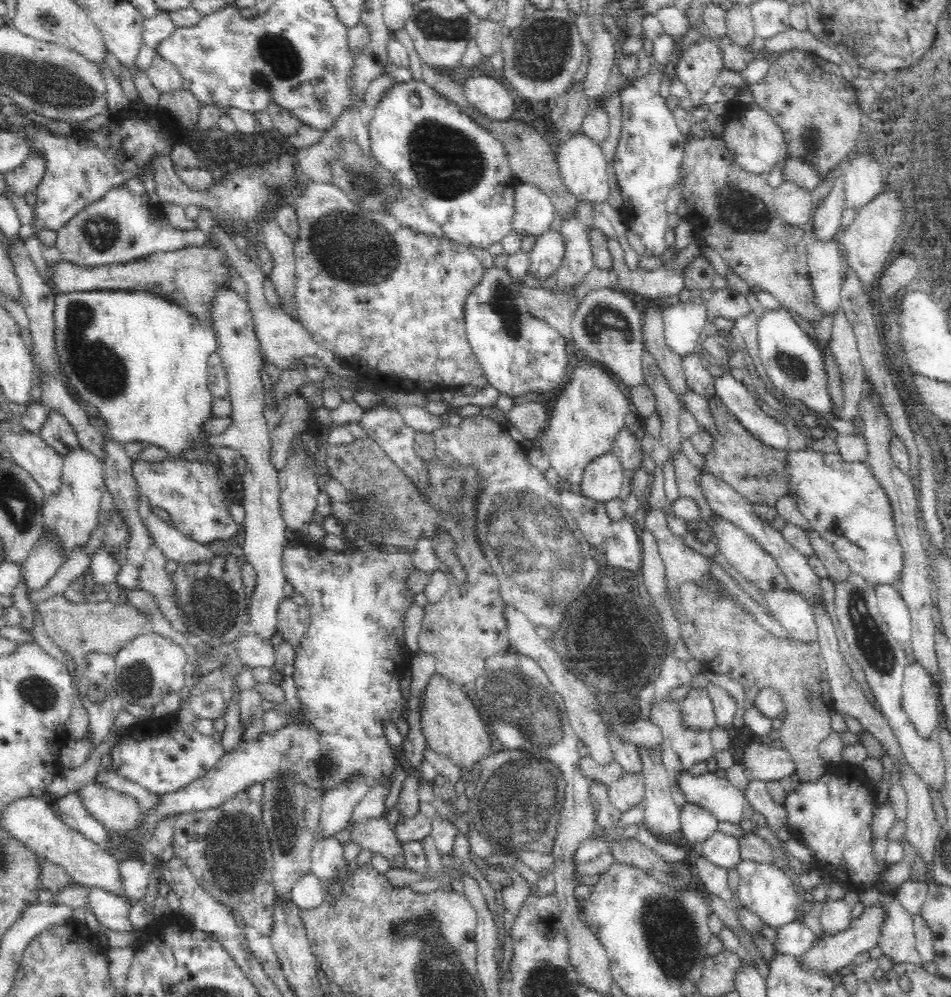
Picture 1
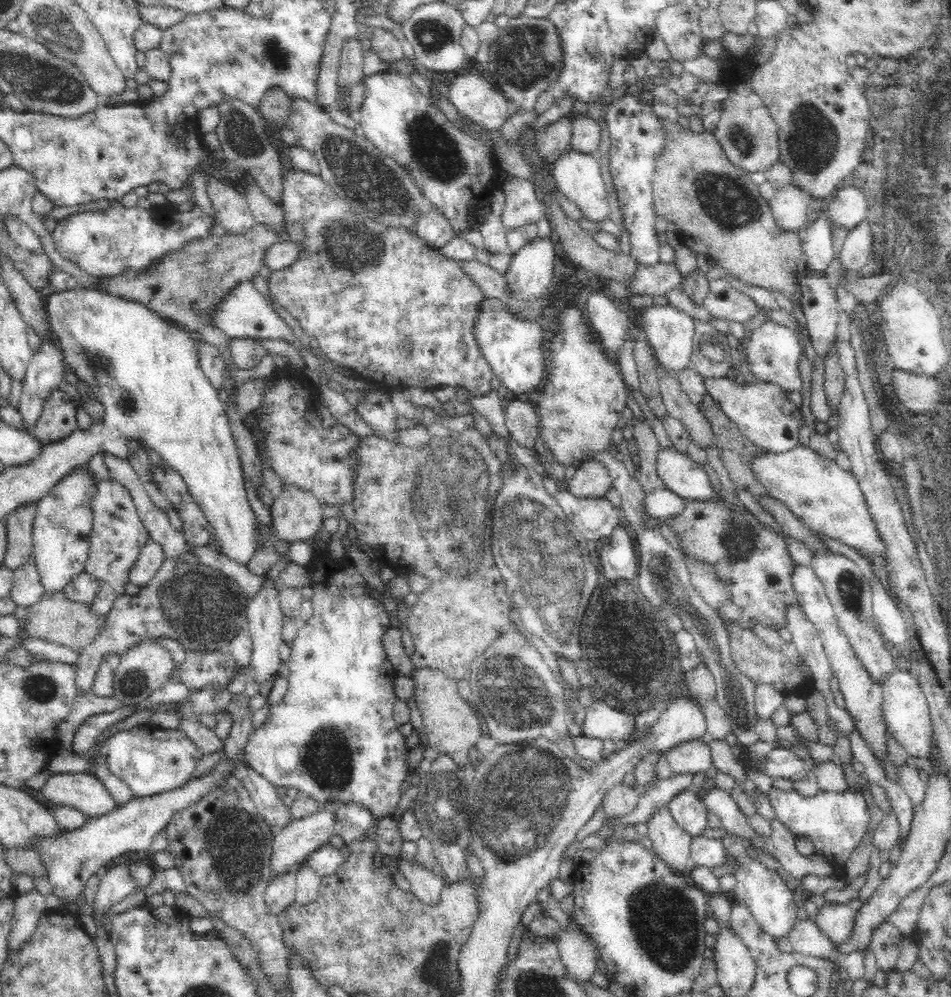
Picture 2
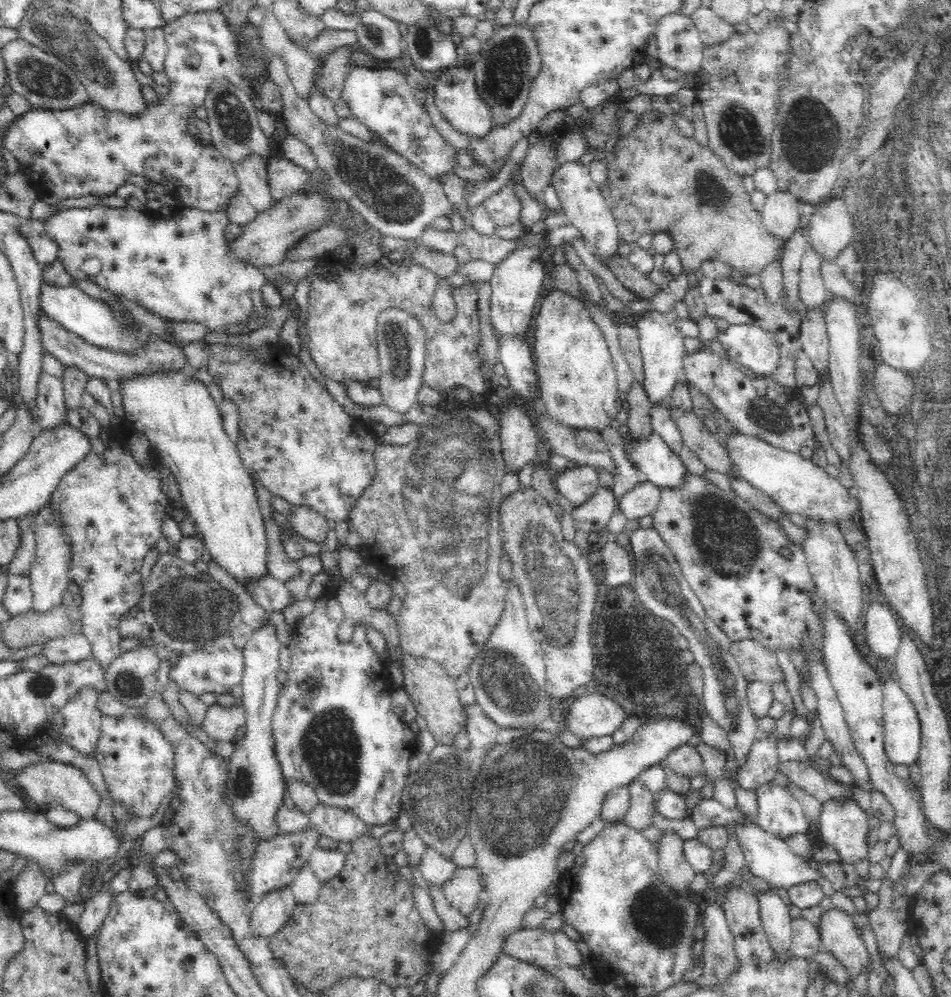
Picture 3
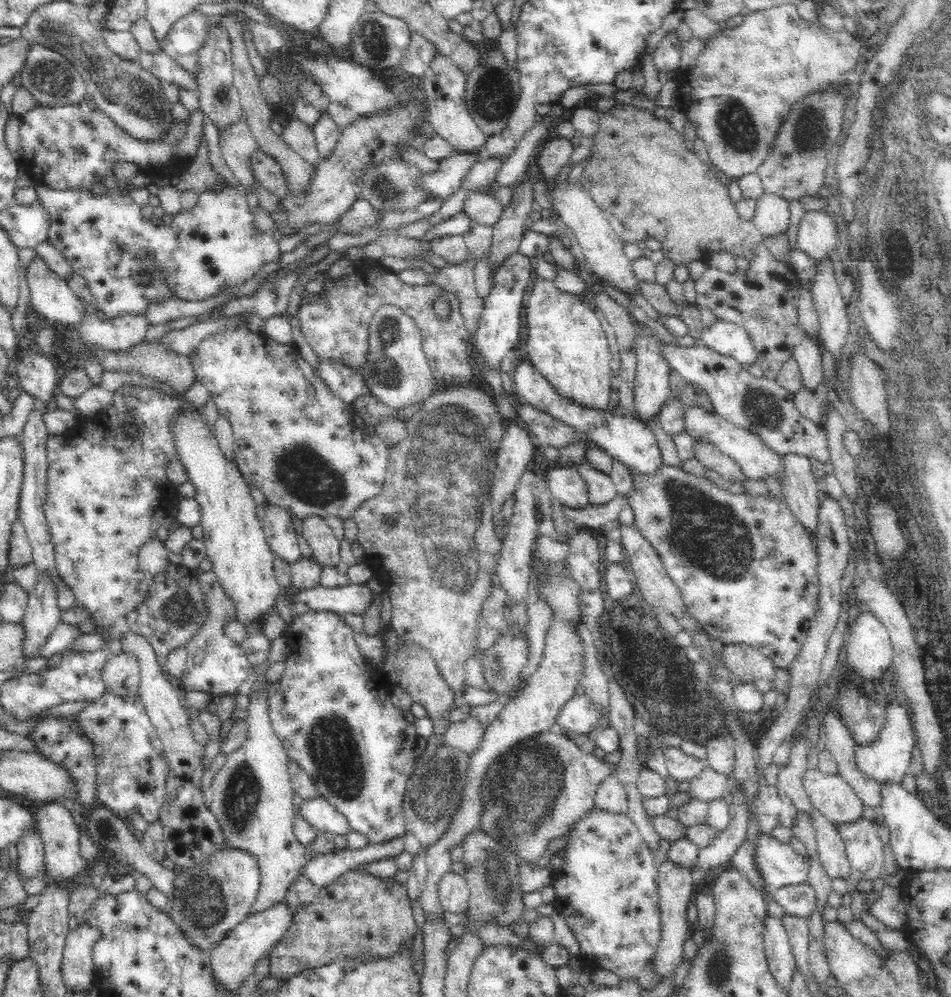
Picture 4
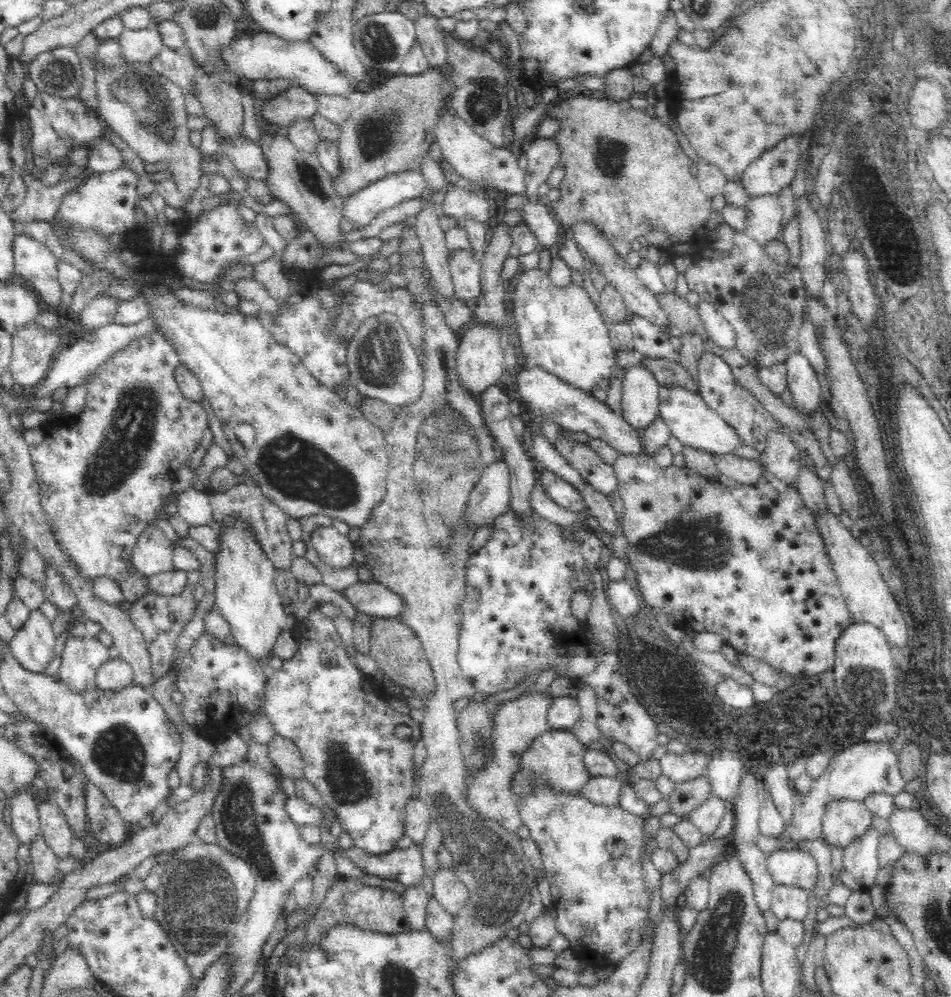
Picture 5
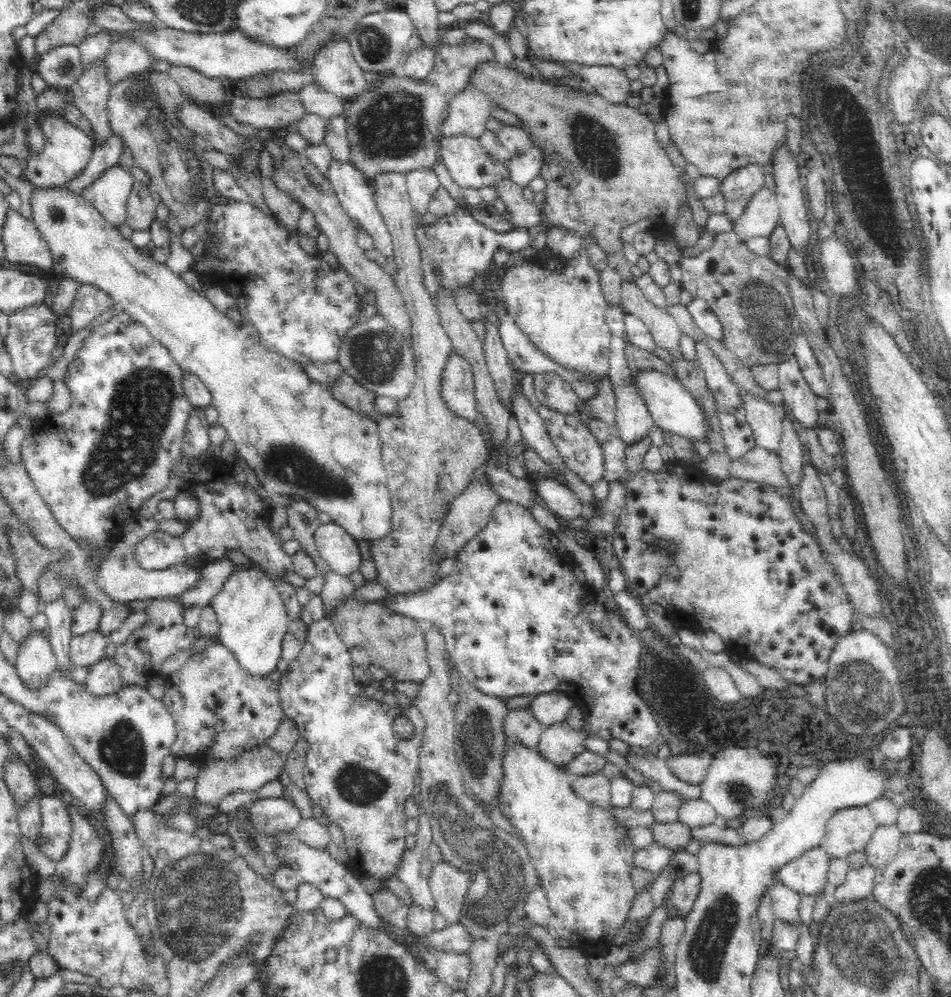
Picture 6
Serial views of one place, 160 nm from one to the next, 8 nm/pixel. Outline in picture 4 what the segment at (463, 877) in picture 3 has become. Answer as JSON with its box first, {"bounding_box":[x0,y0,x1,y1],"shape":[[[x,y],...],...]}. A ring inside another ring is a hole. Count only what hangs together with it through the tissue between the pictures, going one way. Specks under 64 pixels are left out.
{"bounding_box":[438,872,469,918],"shape":[[[447,872],[438,884],[438,892],[445,910],[460,918],[469,903],[469,888],[466,881],[455,872]]]}

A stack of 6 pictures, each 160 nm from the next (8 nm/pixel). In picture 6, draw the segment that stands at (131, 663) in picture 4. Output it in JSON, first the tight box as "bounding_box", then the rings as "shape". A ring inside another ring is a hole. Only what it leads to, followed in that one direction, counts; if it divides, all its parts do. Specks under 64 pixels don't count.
{"bounding_box":[83,658,122,697],"shape":[[[108,658],[95,662],[88,668],[83,686],[87,692],[98,697],[120,693],[122,684],[117,666]]]}

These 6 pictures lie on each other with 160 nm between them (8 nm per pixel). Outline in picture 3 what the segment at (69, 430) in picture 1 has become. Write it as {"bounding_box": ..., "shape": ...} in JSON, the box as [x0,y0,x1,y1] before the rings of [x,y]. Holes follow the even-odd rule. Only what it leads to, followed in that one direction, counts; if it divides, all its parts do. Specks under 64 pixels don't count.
{"bounding_box":[36,370,67,429],"shape":[[[44,370],[39,374],[36,402],[41,429],[66,423],[63,422],[63,416],[67,416],[64,403],[65,381]]]}

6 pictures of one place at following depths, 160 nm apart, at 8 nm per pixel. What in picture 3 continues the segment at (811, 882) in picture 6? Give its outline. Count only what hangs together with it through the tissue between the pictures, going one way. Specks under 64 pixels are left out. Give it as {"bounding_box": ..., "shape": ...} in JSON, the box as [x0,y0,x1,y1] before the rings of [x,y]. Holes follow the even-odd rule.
{"bounding_box":[736,823,833,898],"shape":[[[736,823],[736,828],[736,835],[738,835],[738,842],[743,852],[743,860],[745,861],[744,866],[748,868],[748,872],[752,876],[768,882],[775,891],[787,889],[797,884],[816,881],[822,887],[826,898],[832,896],[833,890],[830,883],[820,876],[820,873],[810,865],[806,858],[794,854],[785,839],[764,832],[754,823],[748,824],[748,826],[739,826]]]}

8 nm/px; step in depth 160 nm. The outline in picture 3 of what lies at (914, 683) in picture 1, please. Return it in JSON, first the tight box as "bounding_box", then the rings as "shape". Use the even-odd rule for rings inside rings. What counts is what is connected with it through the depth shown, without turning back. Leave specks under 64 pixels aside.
{"bounding_box":[883,680,921,767],"shape":[[[897,680],[883,683],[883,727],[884,754],[889,762],[895,767],[914,765],[921,743],[920,723]]]}

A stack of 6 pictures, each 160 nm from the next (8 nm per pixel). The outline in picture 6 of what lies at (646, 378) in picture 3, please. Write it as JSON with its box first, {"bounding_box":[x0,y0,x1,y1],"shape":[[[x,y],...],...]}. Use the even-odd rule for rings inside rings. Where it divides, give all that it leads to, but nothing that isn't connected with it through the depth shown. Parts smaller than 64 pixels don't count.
{"bounding_box":[610,371,654,446],"shape":[[[629,371],[622,374],[610,375],[615,390],[617,409],[615,412],[615,426],[620,435],[620,440],[625,446],[632,446],[648,436],[654,421],[644,402],[637,392],[629,386]]]}

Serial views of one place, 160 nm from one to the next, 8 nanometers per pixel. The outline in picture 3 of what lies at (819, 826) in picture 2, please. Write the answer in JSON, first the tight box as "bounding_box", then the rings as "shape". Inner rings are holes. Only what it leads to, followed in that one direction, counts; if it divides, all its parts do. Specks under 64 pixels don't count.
{"bounding_box":[754,781,874,864],"shape":[[[774,781],[754,790],[756,814],[754,824],[772,836],[785,839],[789,834],[805,833],[806,819],[800,801],[789,789]],[[855,800],[850,802],[826,802],[822,804],[820,830],[822,840],[834,845],[840,860],[858,864],[868,860],[874,843],[868,838],[868,818]]]}

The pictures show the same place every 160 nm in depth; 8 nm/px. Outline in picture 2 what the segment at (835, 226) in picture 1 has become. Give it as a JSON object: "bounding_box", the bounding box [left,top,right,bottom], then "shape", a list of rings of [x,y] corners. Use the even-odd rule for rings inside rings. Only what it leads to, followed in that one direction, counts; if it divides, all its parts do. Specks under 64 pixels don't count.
{"bounding_box":[801,213,833,279],"shape":[[[818,213],[806,226],[806,240],[801,243],[805,270],[813,272],[818,278],[826,279],[826,270],[833,260],[832,230],[826,222],[825,214]]]}

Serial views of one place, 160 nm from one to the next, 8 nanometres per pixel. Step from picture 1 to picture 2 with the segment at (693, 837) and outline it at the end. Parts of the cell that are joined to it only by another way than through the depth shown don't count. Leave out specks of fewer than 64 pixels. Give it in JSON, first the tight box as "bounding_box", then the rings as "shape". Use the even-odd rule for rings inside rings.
{"bounding_box":[667,789,706,836],"shape":[[[690,789],[678,792],[667,802],[667,809],[679,827],[688,831],[692,836],[698,836],[706,827],[705,804]]]}

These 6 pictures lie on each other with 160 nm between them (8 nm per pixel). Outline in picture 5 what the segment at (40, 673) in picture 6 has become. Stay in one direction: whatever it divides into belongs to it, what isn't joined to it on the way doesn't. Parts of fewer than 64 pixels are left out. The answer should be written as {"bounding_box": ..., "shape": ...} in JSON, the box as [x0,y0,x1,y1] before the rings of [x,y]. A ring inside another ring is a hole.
{"bounding_box":[9,609,56,673],"shape":[[[39,609],[32,610],[26,621],[9,643],[9,648],[24,670],[41,673],[56,656],[56,636],[52,623],[41,616]]]}

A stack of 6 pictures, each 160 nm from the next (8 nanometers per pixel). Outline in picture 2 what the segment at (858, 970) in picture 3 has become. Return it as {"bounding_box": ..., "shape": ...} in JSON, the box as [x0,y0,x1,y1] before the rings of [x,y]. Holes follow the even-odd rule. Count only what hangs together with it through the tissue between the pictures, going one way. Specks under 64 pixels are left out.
{"bounding_box":[814,902,858,946],"shape":[[[826,902],[820,907],[814,921],[834,945],[842,946],[854,932],[857,915],[858,912],[847,904]]]}

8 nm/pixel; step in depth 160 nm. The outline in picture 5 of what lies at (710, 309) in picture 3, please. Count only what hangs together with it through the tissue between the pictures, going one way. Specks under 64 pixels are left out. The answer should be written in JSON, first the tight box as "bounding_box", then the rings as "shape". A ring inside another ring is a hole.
{"bounding_box":[683,231,808,367],"shape":[[[736,231],[734,234],[734,246],[732,250],[724,252],[718,258],[704,258],[698,260],[698,262],[690,263],[686,268],[683,274],[687,280],[689,290],[699,294],[699,298],[710,302],[718,313],[722,315],[731,326],[731,329],[734,331],[734,344],[742,354],[743,357],[748,359],[755,367],[760,365],[773,365],[774,362],[784,362],[789,357],[790,353],[798,352],[799,344],[797,341],[799,330],[801,329],[802,322],[806,319],[806,304],[808,302],[808,296],[806,292],[805,284],[803,283],[803,276],[801,275],[801,270],[796,266],[791,266],[788,262],[781,263],[774,260],[772,257],[769,257],[762,249],[761,244],[756,242],[753,238],[750,238],[747,234],[744,234],[744,231]]]}

